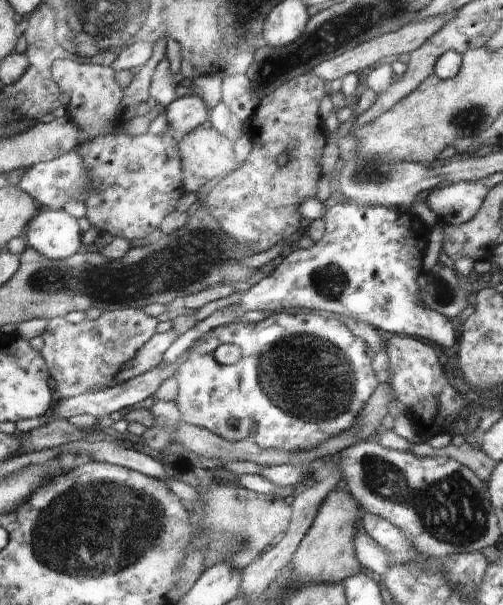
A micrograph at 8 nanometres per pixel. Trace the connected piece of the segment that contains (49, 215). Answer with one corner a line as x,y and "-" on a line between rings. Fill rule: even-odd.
44,209
27,227
27,244
53,260
65,260
83,248
83,228
64,209

